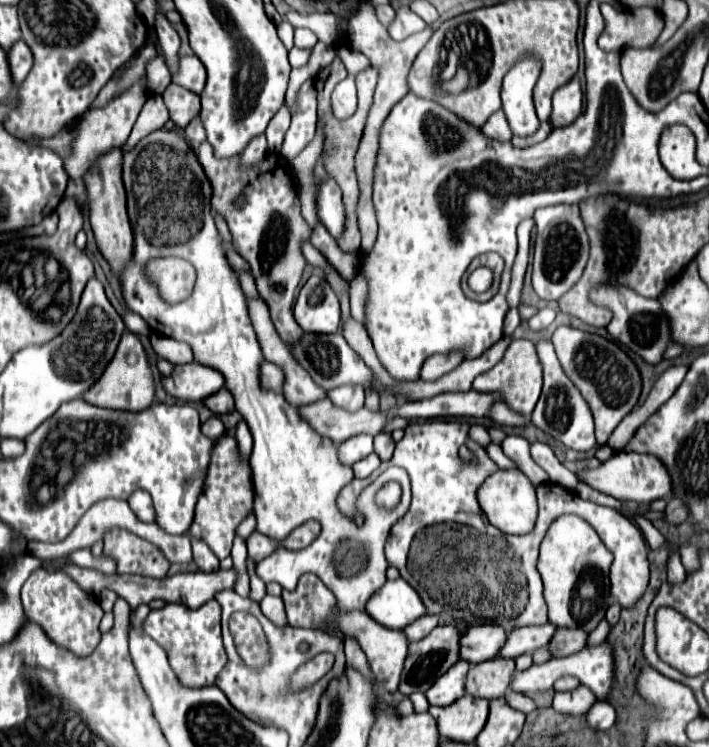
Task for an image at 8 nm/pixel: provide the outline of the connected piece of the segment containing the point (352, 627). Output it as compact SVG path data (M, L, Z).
M346 613L344 617L340 617L336 621L336 625L342 629L344 635L354 635L360 643L360 647L364 649L366 657L368 657L368 665L374 673L374 679L378 681L378 685L384 689L384 691L396 691L398 689L398 681L400 681L400 675L402 675L402 665L408 657L408 639L402 631L396 631L396 629L388 629L380 623L376 623L368 613Z

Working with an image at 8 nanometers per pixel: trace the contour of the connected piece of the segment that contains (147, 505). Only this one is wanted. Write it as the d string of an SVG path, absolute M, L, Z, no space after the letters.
M134 491L128 499L130 509L142 519L142 521L154 521L154 507L152 507L152 499L146 491Z

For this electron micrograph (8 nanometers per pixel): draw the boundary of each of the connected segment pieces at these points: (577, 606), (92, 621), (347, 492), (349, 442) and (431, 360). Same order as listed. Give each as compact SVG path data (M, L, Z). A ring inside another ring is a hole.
M562 515L558 517L542 545L540 545L540 559L538 559L538 571L544 581L544 599L548 603L548 619L550 623L558 627L580 627L584 631L594 631L596 625L604 619L606 607L608 607L608 595L610 595L610 579L608 569L612 563L612 553L602 545L598 533L590 523L586 523L578 515ZM588 575L594 583L592 597L578 595L578 583L580 577Z
M50 569L34 571L22 589L22 605L28 621L40 625L56 645L72 651L74 655L88 657L98 647L100 643L98 625L104 611L94 601L94 597L86 593L66 573L58 571L58 575L54 575Z
M352 479L352 481L342 489L342 493L340 493L340 497L338 497L338 509L340 509L342 513L352 513L354 505L346 505L346 503L354 503L358 491L362 491L362 481L360 481L360 479Z
M362 433L362 435L354 435L350 439L346 439L340 447L338 447L338 453L340 453L340 461L344 465L354 465L356 461L368 457L370 453L374 451L374 437Z
M450 353L450 355L432 355L424 361L422 371L420 371L420 379L422 381L434 381L438 377L442 377L444 373L448 373L450 369L458 367L462 363L462 353Z

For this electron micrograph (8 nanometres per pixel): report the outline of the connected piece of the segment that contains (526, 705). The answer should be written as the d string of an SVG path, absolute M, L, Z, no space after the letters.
M511 691L506 697L506 700L512 708L525 714L536 710L536 704L534 701L521 693Z

